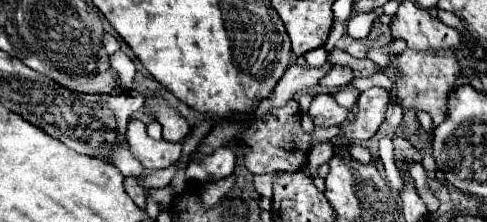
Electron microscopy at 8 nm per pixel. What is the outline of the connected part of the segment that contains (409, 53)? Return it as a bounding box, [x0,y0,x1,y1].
[330,49,460,139]

